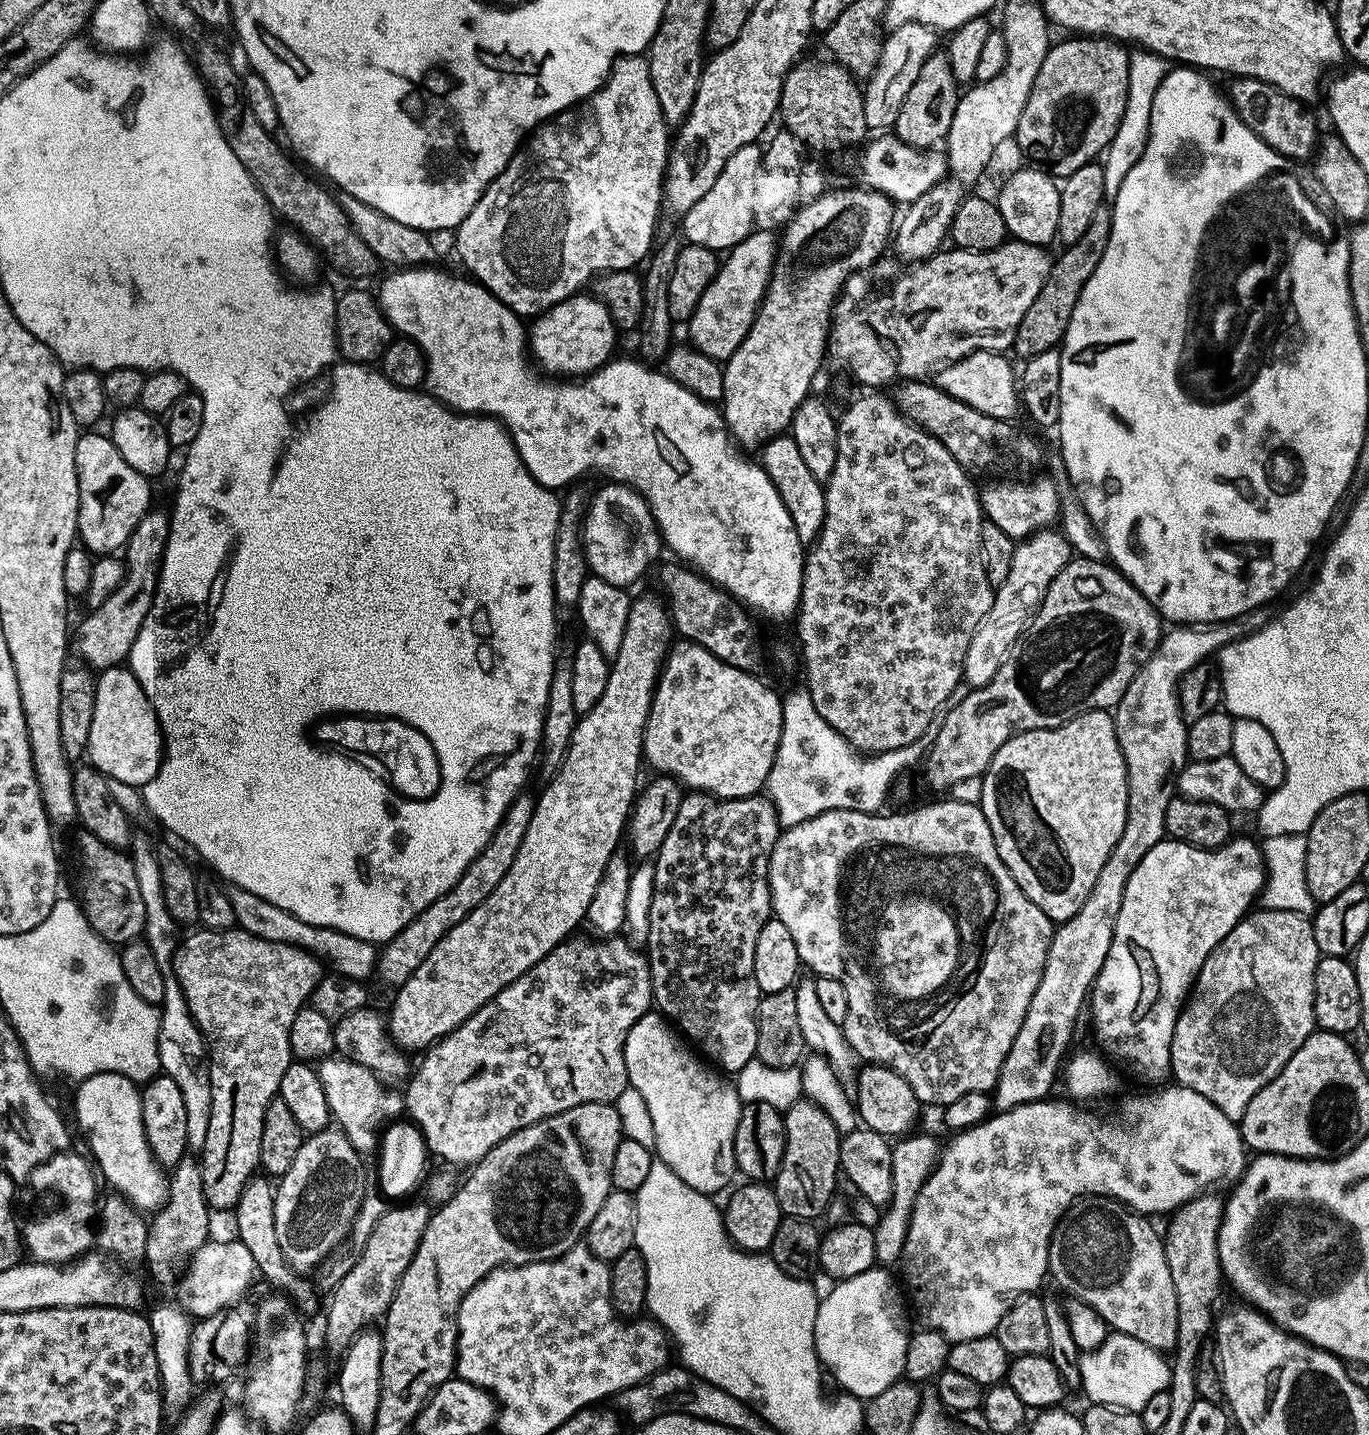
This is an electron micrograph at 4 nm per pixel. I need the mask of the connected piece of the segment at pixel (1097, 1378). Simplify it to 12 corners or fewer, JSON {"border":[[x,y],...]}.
{"border":[[1118,1331],[1079,1362],[1091,1403],[1138,1413],[1168,1391],[1169,1361]]}

